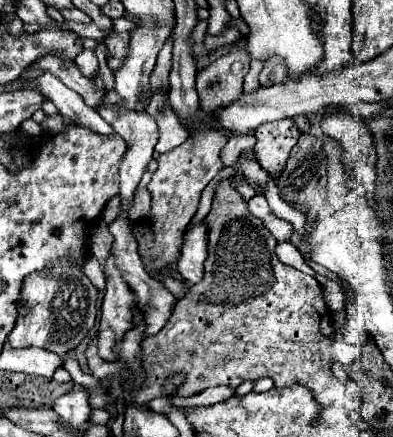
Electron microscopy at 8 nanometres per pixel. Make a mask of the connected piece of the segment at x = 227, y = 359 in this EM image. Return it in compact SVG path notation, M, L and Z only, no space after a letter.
M222 181L218 185L216 197L212 201L212 209L208 213L206 223L210 225L210 255L206 259L204 279L188 289L184 299L180 299L172 311L172 317L162 327L160 333L146 337L140 343L142 349L142 369L144 383L130 393L126 393L124 385L128 379L124 375L108 377L100 381L100 387L116 401L132 403L136 407L146 407L154 397L162 397L164 381L176 371L186 373L186 381L176 391L176 395L196 395L214 385L228 385L236 389L242 381L270 377L276 387L286 387L292 383L300 383L314 393L314 399L328 407L330 405L330 345L334 329L330 325L330 313L324 303L322 287L310 275L284 265L276 255L276 239L264 227L262 219L254 217L248 211L242 195L230 185L230 181Z

